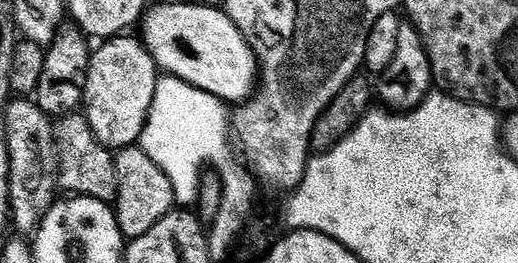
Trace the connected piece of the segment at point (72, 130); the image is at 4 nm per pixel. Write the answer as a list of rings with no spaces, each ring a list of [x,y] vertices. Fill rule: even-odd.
[[[74,112],[64,115],[55,122],[55,133],[58,152],[57,185],[69,196],[94,198],[110,204],[117,201],[117,177],[115,176],[115,154],[108,150],[99,140],[95,140],[95,132],[91,132],[91,124],[84,113]]]

